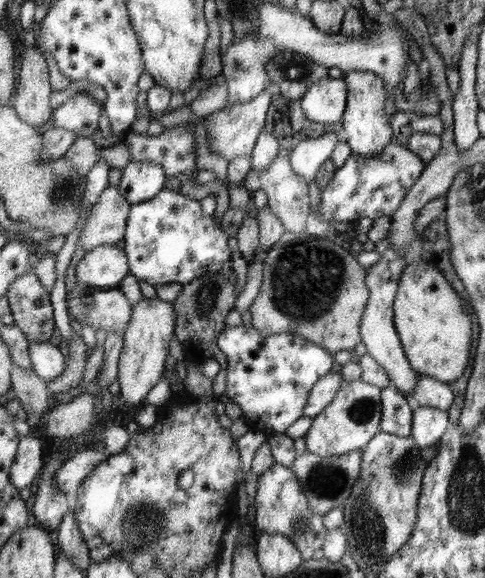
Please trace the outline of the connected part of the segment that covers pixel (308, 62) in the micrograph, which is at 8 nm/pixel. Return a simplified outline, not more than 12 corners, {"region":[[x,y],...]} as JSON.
{"region":[[284,49],[266,65],[268,81],[299,100],[329,68]]}

